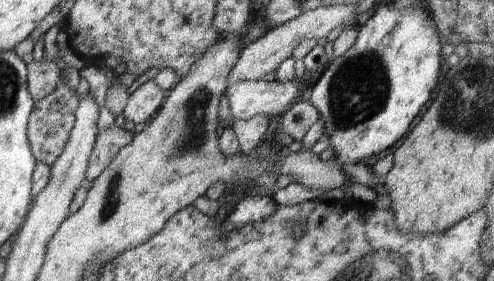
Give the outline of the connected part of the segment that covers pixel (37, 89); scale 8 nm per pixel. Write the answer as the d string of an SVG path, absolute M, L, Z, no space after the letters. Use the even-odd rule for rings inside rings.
M47 59L35 60L26 66L28 90L34 102L47 97L61 83L61 70Z

